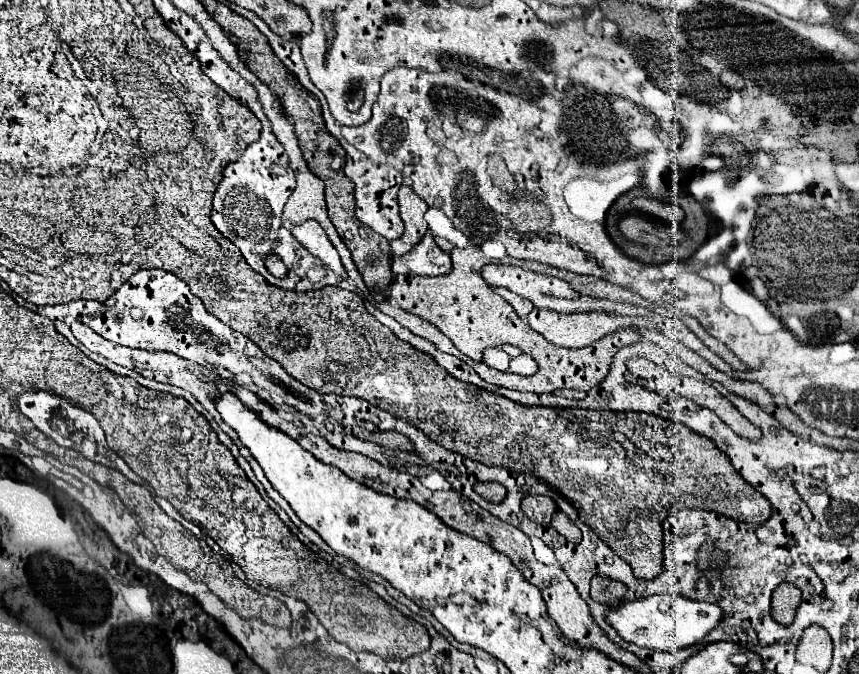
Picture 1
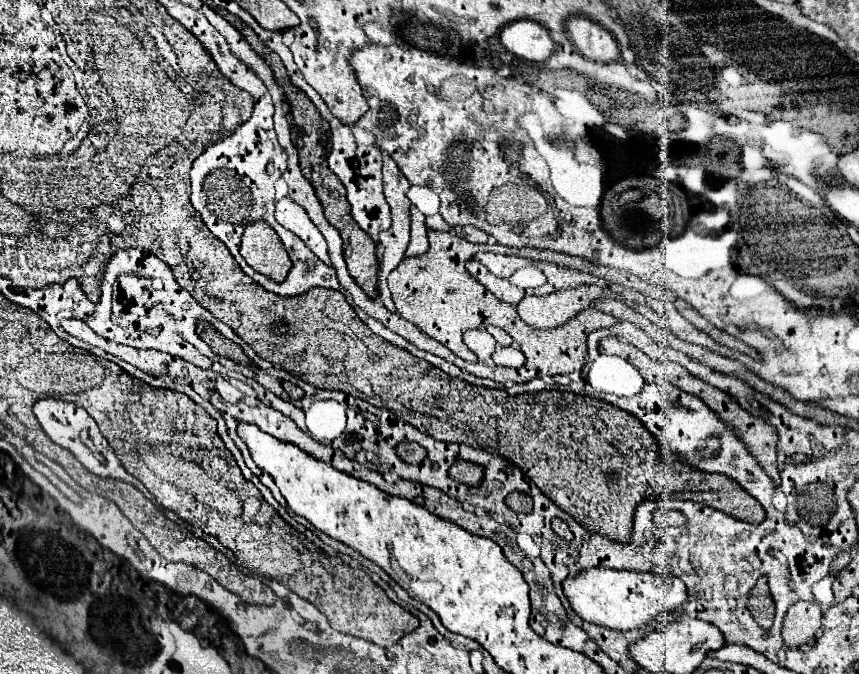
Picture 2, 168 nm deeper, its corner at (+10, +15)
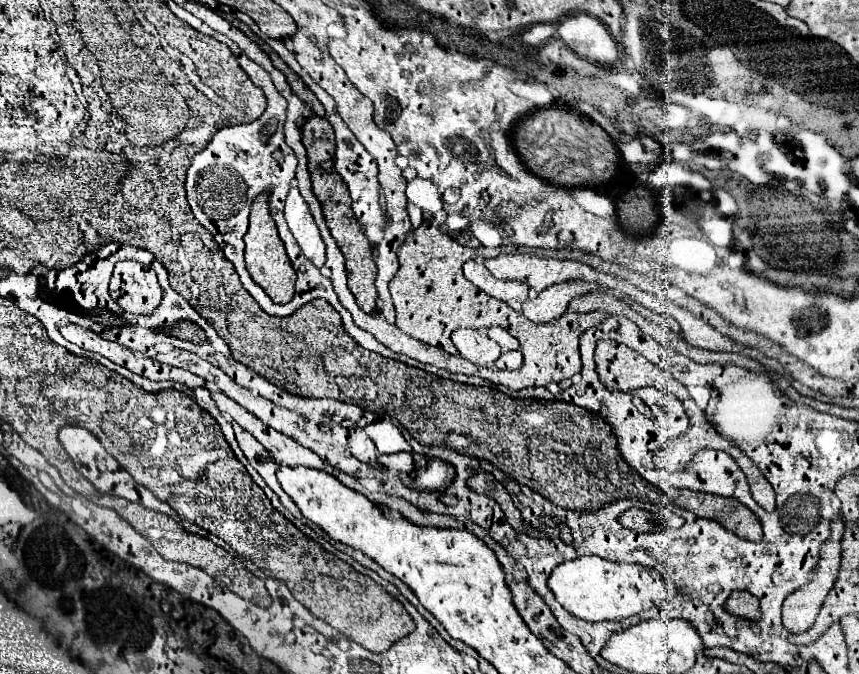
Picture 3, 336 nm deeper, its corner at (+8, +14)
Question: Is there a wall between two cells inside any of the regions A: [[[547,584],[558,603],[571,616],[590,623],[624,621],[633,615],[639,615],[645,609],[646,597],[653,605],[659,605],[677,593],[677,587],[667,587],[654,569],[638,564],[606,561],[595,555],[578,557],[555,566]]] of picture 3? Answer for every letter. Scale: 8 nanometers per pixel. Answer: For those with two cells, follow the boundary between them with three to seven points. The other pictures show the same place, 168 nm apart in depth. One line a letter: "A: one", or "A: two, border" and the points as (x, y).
A: one

